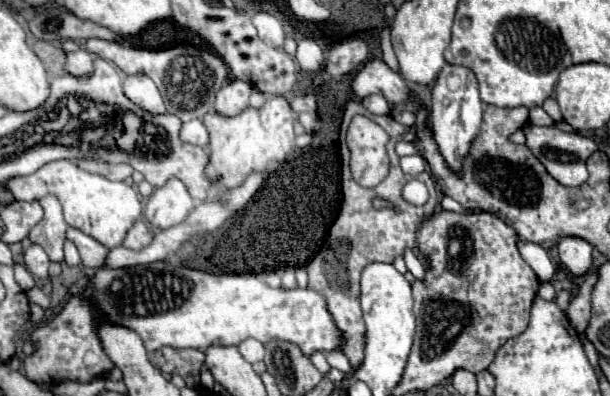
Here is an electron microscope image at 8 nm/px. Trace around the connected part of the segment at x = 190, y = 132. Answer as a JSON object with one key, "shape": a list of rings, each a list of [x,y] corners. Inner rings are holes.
{"shape":[[[191,120],[191,122],[183,124],[179,136],[181,136],[183,142],[195,144],[195,146],[203,146],[203,148],[207,146],[207,128],[199,120]]]}

